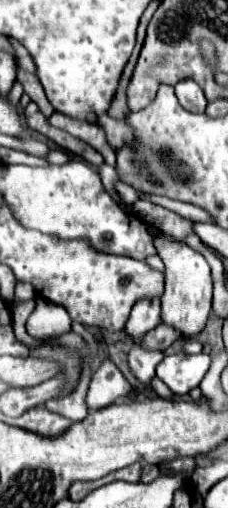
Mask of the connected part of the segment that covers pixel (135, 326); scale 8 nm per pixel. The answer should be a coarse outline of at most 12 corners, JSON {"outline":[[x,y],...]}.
{"outline":[[160,297],[138,299],[126,331],[140,339],[160,323]]}

